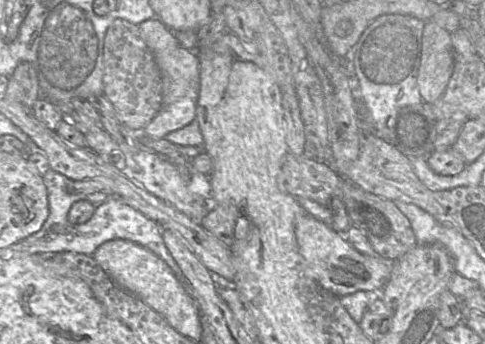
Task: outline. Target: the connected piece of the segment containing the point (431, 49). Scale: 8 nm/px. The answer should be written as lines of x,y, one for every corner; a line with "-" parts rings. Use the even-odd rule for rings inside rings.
435,21
425,23
417,85
423,103
432,104
445,92
454,69
451,33

